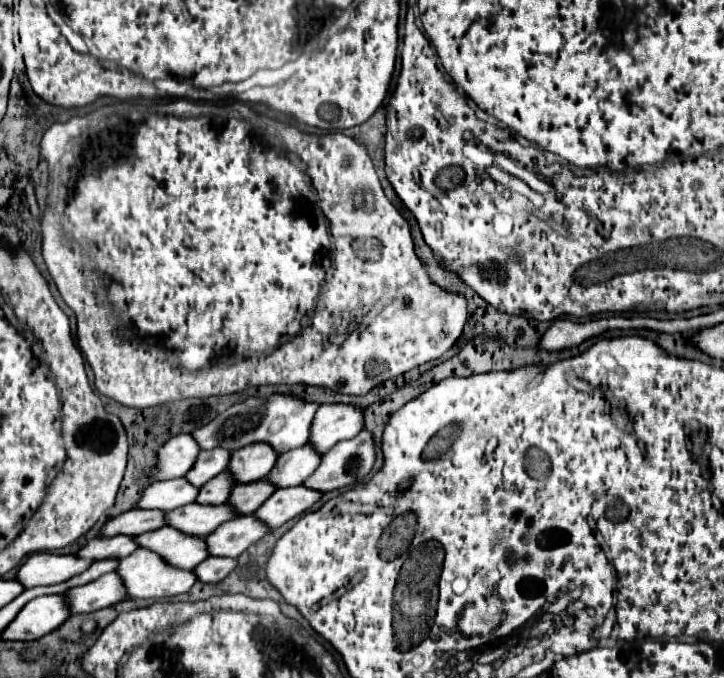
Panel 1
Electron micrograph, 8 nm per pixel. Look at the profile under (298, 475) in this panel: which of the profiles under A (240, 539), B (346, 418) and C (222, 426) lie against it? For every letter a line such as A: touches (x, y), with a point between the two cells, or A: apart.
A: apart
B: touches (312, 449)
C: touches (292, 449)

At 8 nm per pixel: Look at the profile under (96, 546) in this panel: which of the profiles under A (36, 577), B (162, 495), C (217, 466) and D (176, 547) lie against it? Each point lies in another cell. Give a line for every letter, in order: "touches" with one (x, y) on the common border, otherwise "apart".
A: touches (83, 558)
B: apart
C: apart
D: touches (135, 542)

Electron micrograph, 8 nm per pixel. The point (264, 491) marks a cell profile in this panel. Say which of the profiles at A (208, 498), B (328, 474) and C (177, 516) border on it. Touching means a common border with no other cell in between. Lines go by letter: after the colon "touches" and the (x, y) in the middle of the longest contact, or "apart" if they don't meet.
A: touches (229, 493)
B: apart
C: touches (232, 509)

